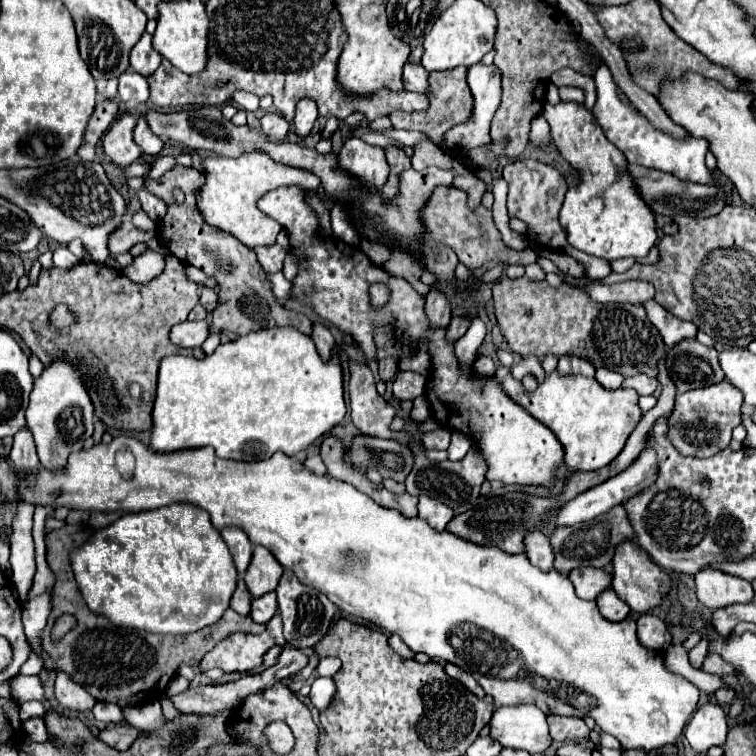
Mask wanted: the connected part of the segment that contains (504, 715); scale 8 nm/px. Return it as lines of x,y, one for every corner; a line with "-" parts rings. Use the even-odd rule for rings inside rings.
508,705
496,709
490,719
490,737
502,747
528,753
542,753
552,743
546,713
536,705

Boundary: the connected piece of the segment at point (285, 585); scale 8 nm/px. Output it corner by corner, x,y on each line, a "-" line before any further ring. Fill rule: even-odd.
290,569
284,571
276,593
278,593
278,611
284,621
286,643
296,649
310,649
330,627
330,621
336,615
336,607
320,591
314,591
312,587
302,585

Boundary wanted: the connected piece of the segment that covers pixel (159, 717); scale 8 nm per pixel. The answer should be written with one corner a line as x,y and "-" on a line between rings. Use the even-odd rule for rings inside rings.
158,701
148,703
148,705
126,707
126,721
140,731
156,731
168,723

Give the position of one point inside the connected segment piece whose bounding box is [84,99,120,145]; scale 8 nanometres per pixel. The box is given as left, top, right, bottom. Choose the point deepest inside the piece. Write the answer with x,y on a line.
105,112

